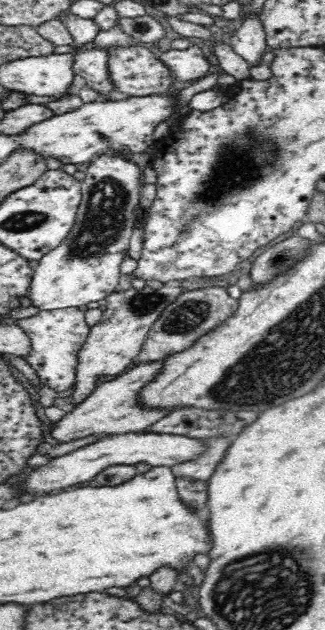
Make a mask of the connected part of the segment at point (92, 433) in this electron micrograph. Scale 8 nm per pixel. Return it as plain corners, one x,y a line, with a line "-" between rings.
156,361
129,368
115,379
100,383
94,391
82,403
77,404
73,410
56,423
52,423
52,438
59,443
65,444
84,438
97,438
104,435
124,434
131,432
142,432
148,425
156,423
159,419
166,417
178,407
167,407
167,404
150,404
144,400
143,391
155,382
159,375
164,373
166,362

